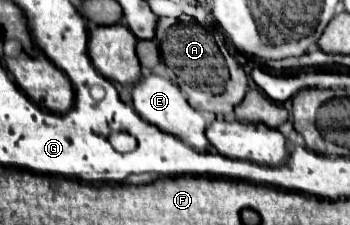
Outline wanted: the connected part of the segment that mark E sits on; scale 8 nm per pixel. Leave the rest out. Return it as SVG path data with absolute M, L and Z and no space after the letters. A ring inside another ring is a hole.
M155 73L143 75L133 87L133 107L147 123L153 123L155 127L163 129L165 133L179 137L183 143L191 145L195 151L205 151L209 147L209 141L205 137L205 129L207 129L205 117L199 111L189 107L181 89L177 85L173 85L169 79L155 75Z

